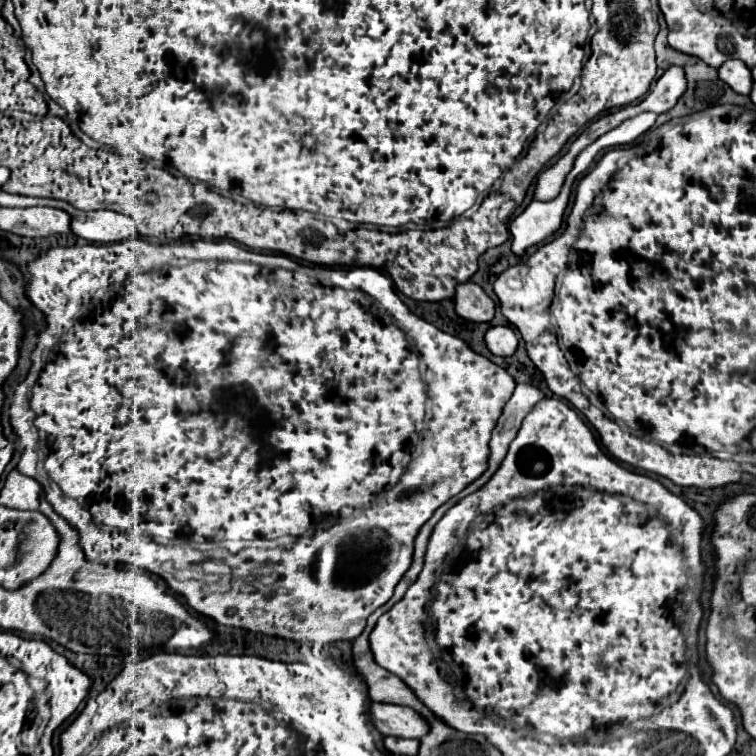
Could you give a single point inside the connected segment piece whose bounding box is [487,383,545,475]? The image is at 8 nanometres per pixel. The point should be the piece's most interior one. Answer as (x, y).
(525, 397)

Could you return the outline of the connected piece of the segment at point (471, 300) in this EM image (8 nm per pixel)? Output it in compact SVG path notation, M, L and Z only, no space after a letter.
M461 283L457 285L457 293L453 297L455 311L459 317L467 321L491 321L495 313L495 303L487 297L487 293L477 283Z

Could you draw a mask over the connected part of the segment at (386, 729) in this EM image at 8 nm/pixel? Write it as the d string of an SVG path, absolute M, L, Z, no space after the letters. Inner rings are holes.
M373 703L371 719L383 735L421 739L425 731L429 731L429 725L425 723L425 719L421 719L421 715L417 715L417 711L413 711L411 707Z

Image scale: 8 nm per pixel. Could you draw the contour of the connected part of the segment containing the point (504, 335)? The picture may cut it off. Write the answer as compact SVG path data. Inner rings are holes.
M507 325L503 327L491 327L487 333L485 333L485 343L487 343L487 349L493 353L493 355L501 355L501 357L511 357L515 351L517 351L517 345L519 345L519 337L515 335L515 331Z

